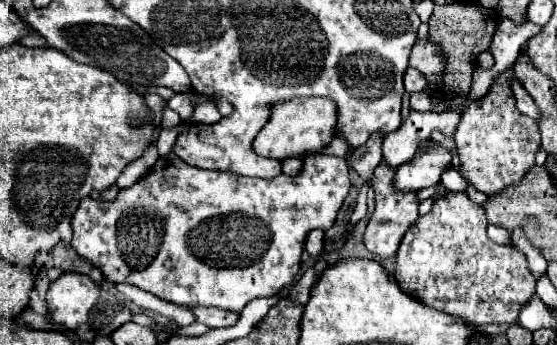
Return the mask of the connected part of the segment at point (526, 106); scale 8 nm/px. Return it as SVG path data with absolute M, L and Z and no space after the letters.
M511 82L511 84L513 84L511 90L513 90L513 96L515 96L515 100L517 100L517 108L519 108L523 114L533 116L533 118L537 120L537 118L539 118L539 110L535 108L533 98L523 90L521 84L517 84L517 82Z

